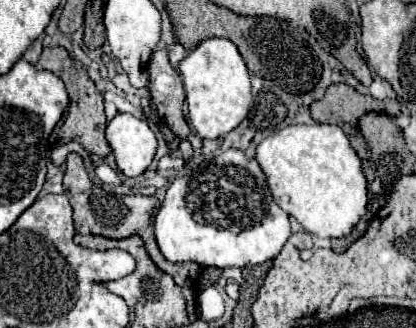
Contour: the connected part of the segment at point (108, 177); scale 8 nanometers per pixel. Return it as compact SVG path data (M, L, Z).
M101 164L101 166L97 168L97 176L99 176L99 180L101 180L101 182L113 184L113 186L121 186L121 184L123 184L123 182L119 180L117 172L115 172L109 164Z

